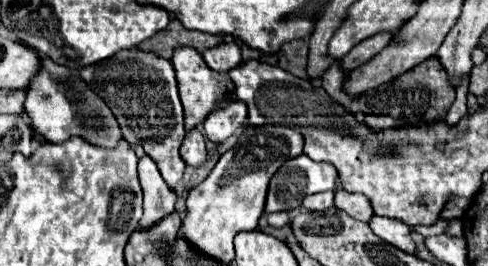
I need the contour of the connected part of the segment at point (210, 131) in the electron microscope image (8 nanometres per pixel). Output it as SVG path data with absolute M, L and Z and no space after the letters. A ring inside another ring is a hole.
M235 100L227 108L213 110L203 122L203 132L211 142L219 144L225 138L229 138L245 122L247 122L247 106L245 102Z

